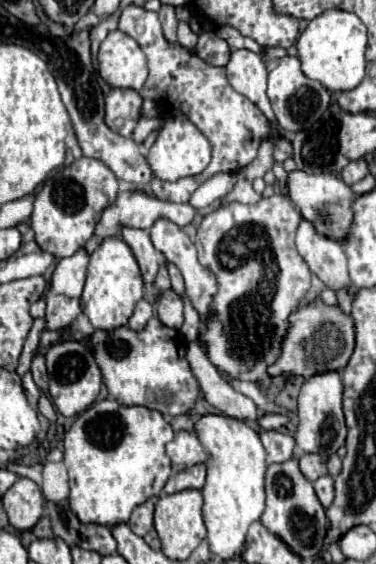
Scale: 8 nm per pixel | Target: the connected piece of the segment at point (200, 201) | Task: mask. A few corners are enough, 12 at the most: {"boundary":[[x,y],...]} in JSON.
{"boundary":[[216,173],[194,191],[190,205],[204,209],[226,197],[234,173]]}

